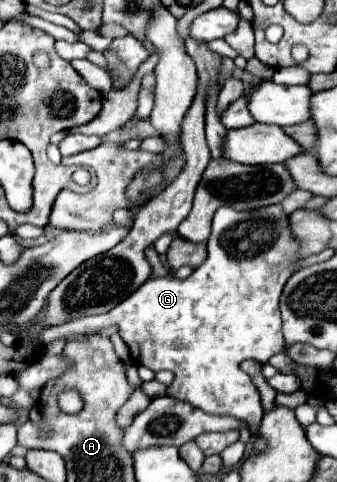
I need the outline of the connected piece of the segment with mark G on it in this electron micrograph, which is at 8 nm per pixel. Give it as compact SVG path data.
M227 205L219 207L213 217L213 229L207 245L207 259L187 279L181 281L173 275L149 279L109 313L83 317L63 323L59 327L50 327L42 331L35 342L47 345L59 337L71 339L79 335L93 335L101 329L111 327L115 321L121 339L129 345L131 355L135 355L135 361L139 365L145 365L153 371L167 369L175 375L173 383L167 389L169 397L187 401L211 415L229 415L243 419L247 425L251 425L251 431L255 435L259 431L263 407L257 387L253 385L249 375L243 375L239 363L243 359L255 359L259 363L265 363L269 361L269 357L285 349L281 335L279 297L287 279L297 271L295 265L301 257L295 257L295 241L291 241L289 215L283 213L281 205L265 205L263 209L253 211L235 211Z

